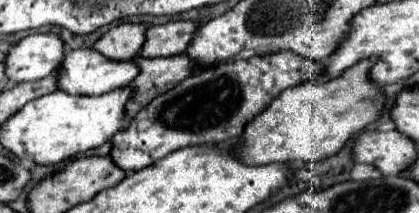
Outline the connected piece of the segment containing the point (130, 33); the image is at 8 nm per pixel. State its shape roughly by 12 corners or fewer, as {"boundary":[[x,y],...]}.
{"boundary":[[118,25],[94,49],[130,61],[144,43],[144,25]]}

